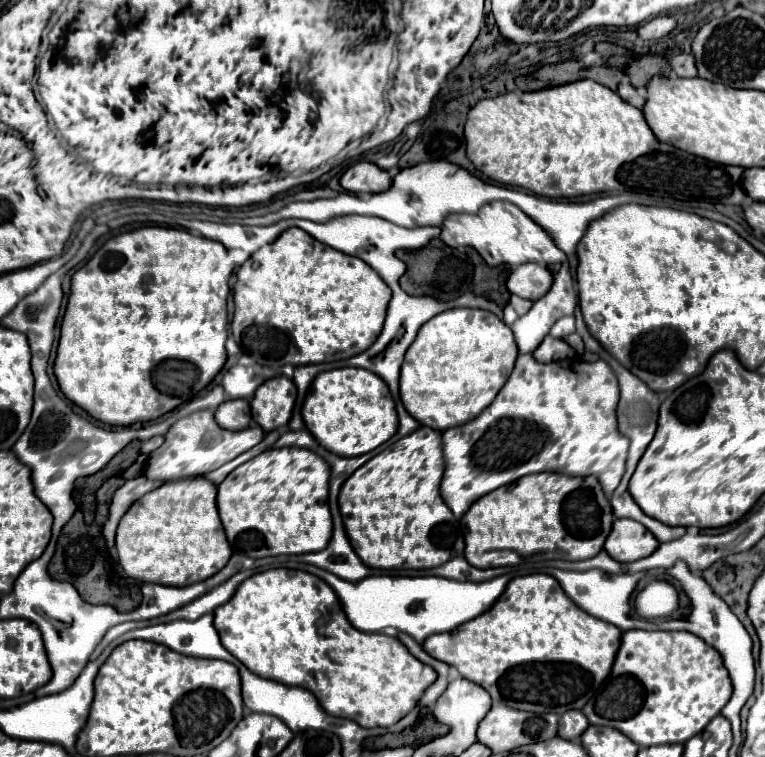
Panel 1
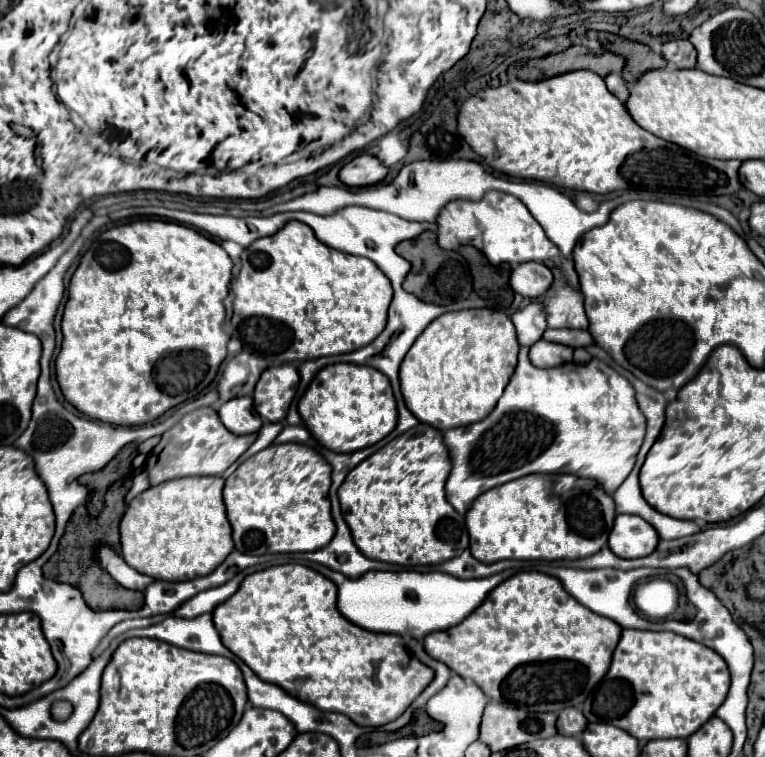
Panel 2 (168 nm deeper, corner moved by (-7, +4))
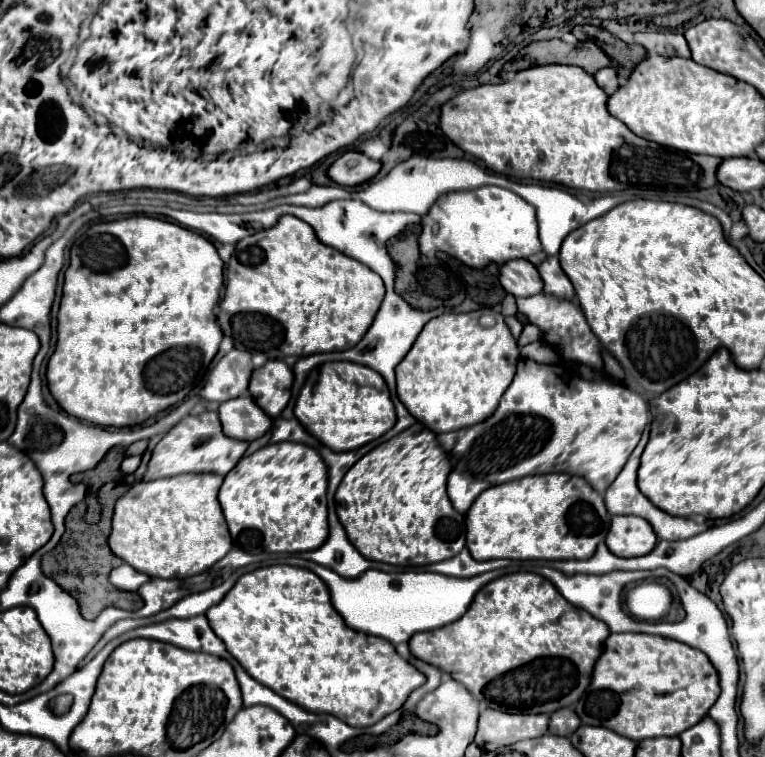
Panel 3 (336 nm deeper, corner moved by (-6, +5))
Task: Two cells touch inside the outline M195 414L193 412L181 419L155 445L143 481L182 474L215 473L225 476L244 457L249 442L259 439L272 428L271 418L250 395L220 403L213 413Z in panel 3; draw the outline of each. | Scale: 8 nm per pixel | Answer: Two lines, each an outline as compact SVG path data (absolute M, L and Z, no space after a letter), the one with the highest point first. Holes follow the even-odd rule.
M248 396L236 397L216 407L222 431L232 439L254 441L270 432L272 420L254 399Z
M213 410L213 413L195 414L196 412L193 412L181 419L155 445L143 481L155 481L182 474L215 473L225 476L244 457L249 442L225 435L216 410Z

